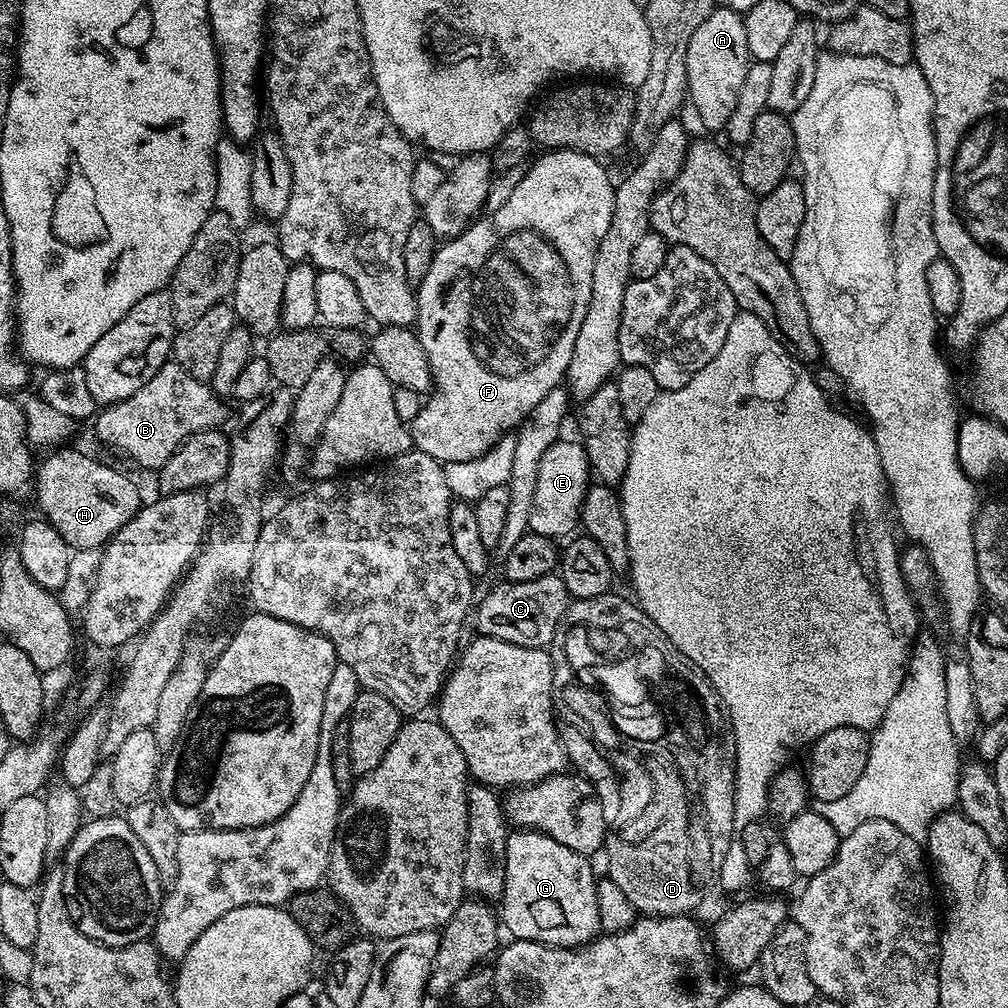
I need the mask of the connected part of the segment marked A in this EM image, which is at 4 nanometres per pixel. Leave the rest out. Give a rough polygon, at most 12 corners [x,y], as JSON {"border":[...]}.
{"border":[[713,7],[686,46],[687,99],[727,129],[751,60],[743,15]]}

